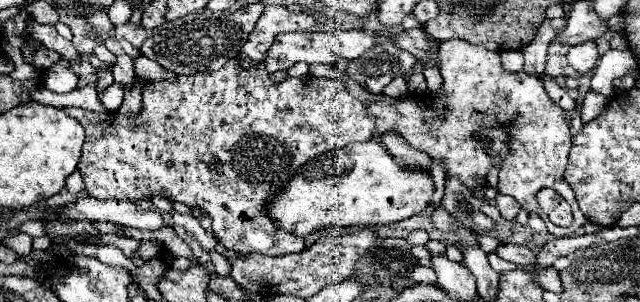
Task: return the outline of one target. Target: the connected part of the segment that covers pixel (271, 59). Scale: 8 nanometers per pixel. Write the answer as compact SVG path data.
M352 29L352 31L338 31L338 33L278 33L272 49L268 51L268 57L264 61L268 73L288 69L290 65L304 61L308 65L312 63L336 63L340 59L356 59L368 47L374 47L378 35L374 31L366 29Z

